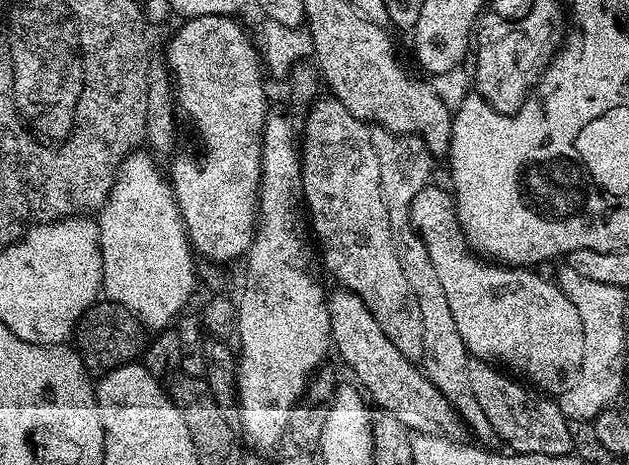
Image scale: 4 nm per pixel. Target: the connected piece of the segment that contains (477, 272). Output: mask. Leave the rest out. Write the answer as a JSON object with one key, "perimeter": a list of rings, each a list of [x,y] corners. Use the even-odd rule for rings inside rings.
{"perimeter":[[[438,183],[425,185],[417,198],[413,198],[411,224],[425,242],[429,259],[441,278],[449,310],[453,310],[453,322],[461,334],[463,344],[474,359],[488,362],[499,360],[547,360],[547,388],[551,394],[560,394],[570,387],[573,374],[579,372],[581,356],[585,353],[584,334],[581,330],[579,308],[573,306],[561,290],[557,290],[554,279],[538,276],[538,271],[527,266],[508,266],[492,262],[476,254],[468,244],[459,225],[459,215],[455,212],[455,201],[446,187],[438,188]]]}

